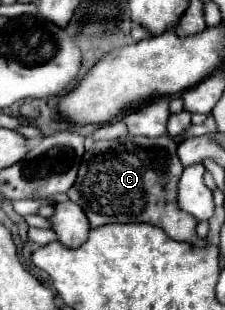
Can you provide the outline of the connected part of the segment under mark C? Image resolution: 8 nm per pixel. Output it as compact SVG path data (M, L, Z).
M127 135L93 143L83 155L77 181L67 195L85 211L91 227L109 223L149 223L161 227L171 239L205 245L207 241L195 235L197 221L189 213L183 213L175 203L181 171L183 165L177 157L177 143L169 135L157 139Z

